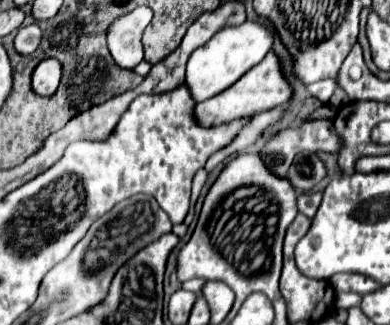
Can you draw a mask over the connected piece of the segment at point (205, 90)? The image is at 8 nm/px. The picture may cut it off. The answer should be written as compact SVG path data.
M246 19L242 25L220 29L206 45L198 47L188 59L186 85L192 93L192 97L196 101L204 101L204 99L210 99L210 97L222 93L224 89L228 89L248 69L252 69L266 57L266 53L272 49L272 43L274 43L272 31L258 21Z

